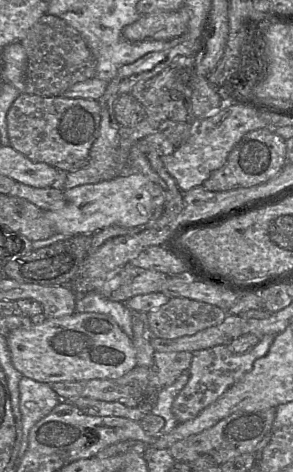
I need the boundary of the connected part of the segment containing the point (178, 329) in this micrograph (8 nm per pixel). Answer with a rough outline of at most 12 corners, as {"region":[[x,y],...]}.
{"region":[[173,297],[148,313],[155,337],[175,339],[221,324],[217,306]]}

